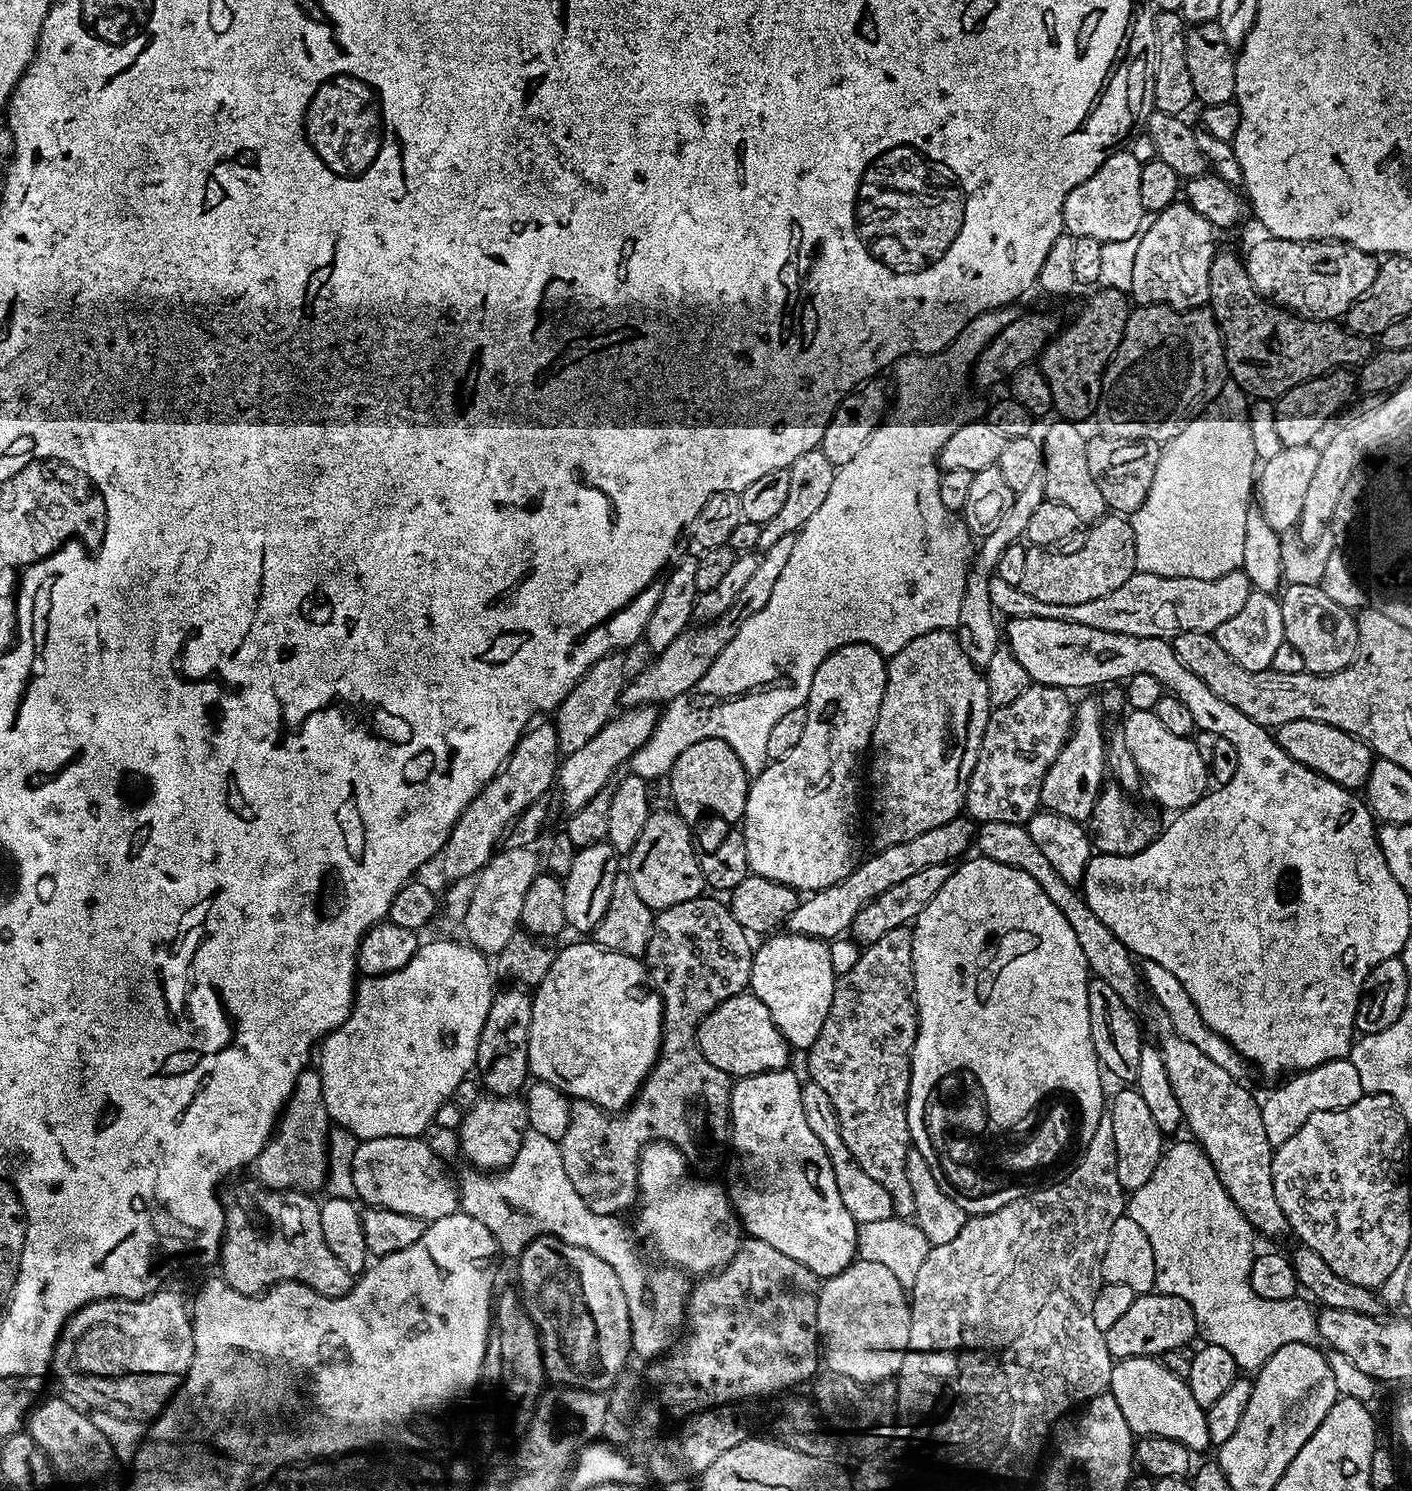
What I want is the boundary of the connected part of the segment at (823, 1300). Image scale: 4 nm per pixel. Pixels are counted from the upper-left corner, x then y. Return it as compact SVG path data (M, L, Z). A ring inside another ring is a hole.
M857 1259L846 1270L823 1281L818 1298L818 1326L822 1341L822 1360L832 1372L857 1380L860 1384L879 1385L888 1382L899 1373L902 1358L910 1342L910 1296L904 1287L878 1262Z

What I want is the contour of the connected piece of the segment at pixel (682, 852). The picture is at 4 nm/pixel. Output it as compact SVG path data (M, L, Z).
M653 811L646 826L642 826L642 834L634 850L627 853L626 874L648 908L661 910L678 906L705 891L698 848L692 845L692 832L688 828L691 828L689 821L683 820L675 811Z

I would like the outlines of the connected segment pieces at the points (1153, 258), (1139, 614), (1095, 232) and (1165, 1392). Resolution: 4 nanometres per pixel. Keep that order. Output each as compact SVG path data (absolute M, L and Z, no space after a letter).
M1187 202L1172 203L1155 213L1153 225L1140 232L1141 241L1133 262L1131 299L1140 306L1167 306L1177 310L1207 305L1210 262L1218 251L1212 235L1212 224Z
M1243 570L1219 576L1213 580L1206 578L1182 578L1181 576L1159 576L1149 572L1136 571L1118 590L1102 594L1090 602L1078 602L1078 606L1058 606L1054 602L1038 602L1031 594L1026 594L1019 584L1002 582L993 575L990 580L990 602L1001 617L1008 620L1022 618L1046 618L1049 622L1061 624L1081 624L1094 626L1096 632L1126 634L1138 640L1162 640L1174 638L1187 632L1215 633L1222 622L1234 618L1246 603L1246 598L1254 591Z
M1121 150L1113 154L1093 176L1086 178L1086 182L1074 186L1074 190L1066 194L1064 203L1064 232L1073 238L1085 236L1086 238L1098 238L1102 242L1122 242L1123 239L1139 233L1140 223L1145 216L1141 201L1142 194L1138 190L1138 185L1142 183L1140 165L1131 150Z
M1150 1356L1116 1360L1112 1366L1110 1391L1122 1409L1133 1437L1170 1438L1182 1442L1196 1454L1212 1444L1206 1409L1194 1402L1187 1379L1176 1375L1167 1363Z

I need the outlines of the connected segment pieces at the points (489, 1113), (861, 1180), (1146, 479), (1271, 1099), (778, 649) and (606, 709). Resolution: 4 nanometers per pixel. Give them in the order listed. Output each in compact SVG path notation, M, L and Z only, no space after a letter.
M486 1096L483 1097L476 1106L472 1107L464 1115L464 1120L459 1126L460 1149L463 1157L473 1167L479 1168L481 1171L499 1171L507 1168L512 1164L514 1158L521 1149L524 1141L524 1135L529 1131L528 1107L519 1097L506 1096Z
M811 1082L805 1083L802 1087L802 1106L806 1110L806 1122L810 1122L810 1130L818 1134L818 1142L822 1142L822 1146L826 1146L826 1154L830 1154L830 1162L834 1166L834 1178L838 1182L838 1194L842 1194L842 1202L845 1203L846 1210L850 1210L850 1214L856 1219L857 1225L890 1218L894 1214L890 1194L880 1183L874 1182L874 1178L870 1178L870 1174L866 1174L862 1166L858 1166L854 1154L846 1150L846 1142L842 1142L842 1134L836 1111L830 1102L830 1094L826 1094L822 1086Z
M1103 434L1089 439L1086 459L1090 462L1090 475L1098 482L1098 490L1102 490L1102 498L1106 498L1113 513L1131 514L1146 502L1154 470L1158 470L1160 450L1161 445L1154 440L1116 440Z
M1351 1058L1327 1060L1305 1072L1289 1075L1285 1080L1288 1080L1285 1084L1278 1085L1268 1097L1263 1097L1260 1105L1263 1127L1274 1146L1298 1134L1302 1122L1306 1122L1310 1114L1354 1106L1354 1102L1366 1094L1362 1078L1358 1078L1358 1069Z
M1016 306L992 308L989 312L978 314L978 318L969 322L944 351L935 354L913 355L903 361L900 367L904 368L897 367L895 369L895 371L897 370L896 392L894 388L896 417L893 420L885 419L874 430L874 434L870 434L866 446L862 446L862 450L858 450L856 457L850 458L850 462L837 467L834 483L830 486L830 494L826 494L822 507L813 514L810 522L806 522L806 526L802 526L795 535L794 551L791 552L790 559L786 561L786 567L783 568L782 574L778 578L778 583L774 585L774 590L770 593L770 602L766 602L766 606L762 606L762 610L758 610L758 614L754 614L754 618L746 618L742 630L738 630L738 634L734 634L732 641L724 647L722 654L718 654L718 658L708 667L706 674L702 674L700 681L686 695L674 698L672 703L663 709L656 721L654 734L631 758L631 775L649 782L655 782L659 776L667 777L672 771L672 763L678 758L678 754L682 754L682 750L694 746L694 742L702 742L706 738L718 738L722 742L726 742L730 746L730 750L734 750L734 754L738 754L738 762L742 762L742 766L748 771L749 777L758 777L769 763L766 754L766 742L770 738L770 729L788 711L798 710L807 705L810 686L814 682L814 674L818 670L818 666L822 666L822 662L827 656L834 654L839 648L847 644L865 644L874 650L878 650L881 656L891 658L898 650L902 650L902 646L914 642L914 638L918 638L922 634L952 630L959 625L960 615L962 614L962 598L970 571L970 561L974 556L974 537L957 513L946 510L946 506L942 506L942 498L938 495L942 471L938 457L942 446L946 446L946 440L950 438L950 434L954 434L954 430L958 430L958 426L962 426L966 422L966 415L964 416L964 387L967 386L968 380L970 384L970 373L973 371L980 353L998 333L1006 330L1006 326L1010 326L1010 322L1014 322L1021 314L1021 309Z
M620 654L598 658L598 662L594 662L594 666L586 670L586 674L582 674L574 690L566 694L566 698L554 712L554 723L561 753L582 750L582 746L586 746L586 742L590 742L590 738L594 738L594 734L598 734L598 730L602 730L602 726L608 724L620 704L620 695L624 693L625 683L623 658Z

